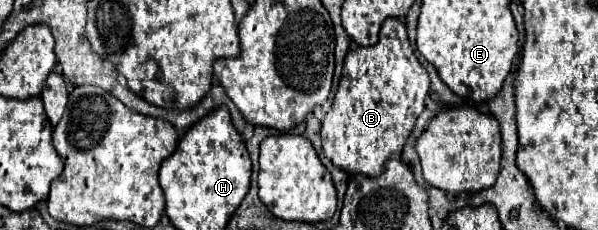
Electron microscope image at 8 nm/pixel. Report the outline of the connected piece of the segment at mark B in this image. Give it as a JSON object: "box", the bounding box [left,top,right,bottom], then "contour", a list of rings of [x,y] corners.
{"box":[322,20,428,178],"contour":[[[386,20],[374,46],[354,48],[346,54],[332,108],[322,120],[322,148],[326,158],[344,172],[360,172],[376,178],[384,162],[402,152],[416,118],[424,110],[428,90],[428,72],[412,52],[404,20]]]}

